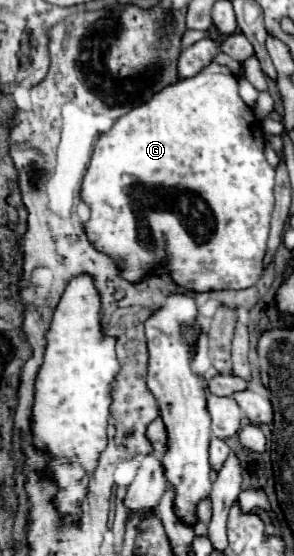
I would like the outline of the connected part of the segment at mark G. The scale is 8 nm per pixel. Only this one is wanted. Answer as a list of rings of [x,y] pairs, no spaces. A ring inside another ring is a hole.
[[[210,63],[204,71],[200,71],[194,77],[180,79],[174,85],[164,87],[158,91],[150,101],[134,107],[128,115],[122,115],[108,133],[100,135],[94,155],[90,161],[90,167],[86,171],[84,183],[82,183],[82,201],[90,209],[90,219],[86,221],[86,233],[88,239],[94,243],[96,249],[110,255],[118,267],[122,269],[122,277],[128,281],[140,281],[146,271],[160,265],[160,261],[166,261],[160,271],[168,271],[172,279],[194,291],[214,291],[214,289],[246,289],[252,287],[264,267],[264,255],[266,255],[266,241],[268,241],[268,229],[270,229],[270,213],[274,207],[274,167],[264,157],[264,133],[260,131],[260,123],[256,123],[256,117],[252,109],[240,99],[238,95],[238,83],[244,79],[244,65],[240,65],[238,71],[232,71],[226,65]]]

